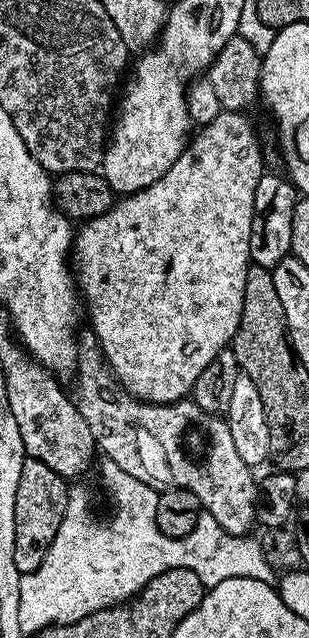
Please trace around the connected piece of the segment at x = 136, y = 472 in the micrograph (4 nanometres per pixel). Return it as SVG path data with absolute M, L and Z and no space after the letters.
M85 329L77 336L77 395L75 402L77 411L83 413L83 421L87 421L87 429L91 429L96 450L104 458L115 461L119 469L124 469L135 477L135 481L143 481L143 485L151 485L158 489L167 487L185 487L195 497L199 497L203 511L215 517L215 521L229 535L248 536L255 527L257 517L258 480L253 480L254 472L239 457L235 449L235 440L231 438L228 422L220 415L212 415L199 409L192 398L180 399L178 403L144 403L130 395L113 375L113 370L105 362L99 341L92 329Z

